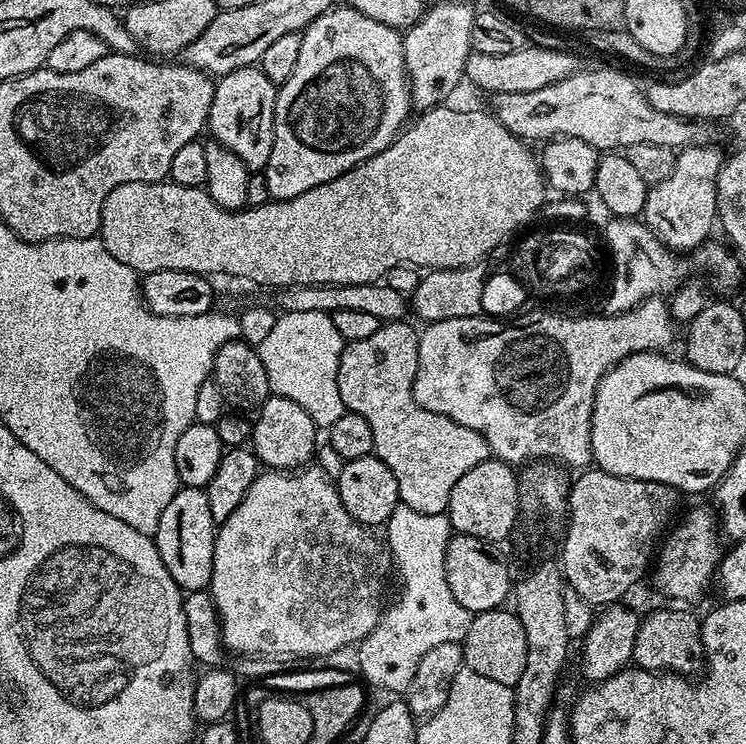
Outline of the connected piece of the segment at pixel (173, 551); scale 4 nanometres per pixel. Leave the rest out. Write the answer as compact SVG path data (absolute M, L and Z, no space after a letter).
M180 487L174 498L170 498L170 506L162 510L154 537L156 549L166 570L170 570L170 578L174 578L185 593L202 592L211 585L217 527L218 522L210 514L210 502L204 488Z

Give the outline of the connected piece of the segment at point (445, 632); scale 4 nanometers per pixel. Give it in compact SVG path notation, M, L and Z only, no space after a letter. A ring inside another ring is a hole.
M399 504L394 514L390 514L386 531L388 531L386 548L390 556L392 551L392 556L396 559L396 568L404 579L404 589L400 592L400 601L393 608L391 605L381 615L378 626L374 626L371 634L360 641L355 649L356 664L360 667L361 674L365 676L363 679L372 688L385 688L394 694L400 694L410 686L415 668L422 654L426 654L426 650L434 650L434 646L442 646L442 642L463 641L466 630L470 630L473 613L468 612L466 606L462 606L462 602L454 598L454 594L450 594L450 582L446 582L446 546L454 535L452 523L449 522L447 515L423 516L418 514L418 510L410 510L410 506Z

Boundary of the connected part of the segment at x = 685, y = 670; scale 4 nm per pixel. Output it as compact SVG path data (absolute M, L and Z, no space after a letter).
M668 606L672 608L656 608L649 616L645 615L638 626L638 638L634 638L632 659L635 667L645 668L647 672L675 672L689 678L695 677L705 667L706 653L702 634L700 633L701 621L696 620L692 612L687 612L684 606Z

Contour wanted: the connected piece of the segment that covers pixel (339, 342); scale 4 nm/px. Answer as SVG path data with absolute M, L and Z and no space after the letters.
M318 310L291 313L292 332L277 330L263 345L268 387L275 395L298 402L316 423L317 429L327 430L346 411L342 394L338 394L338 362L346 341L338 334L331 315Z

